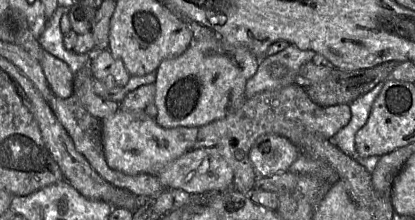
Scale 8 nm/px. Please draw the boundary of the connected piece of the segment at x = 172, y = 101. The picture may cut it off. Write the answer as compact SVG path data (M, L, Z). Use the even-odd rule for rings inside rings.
M221 37L192 40L181 55L161 62L156 70L156 122L164 128L200 127L237 110L247 99L245 85L259 65L248 49L235 46Z

